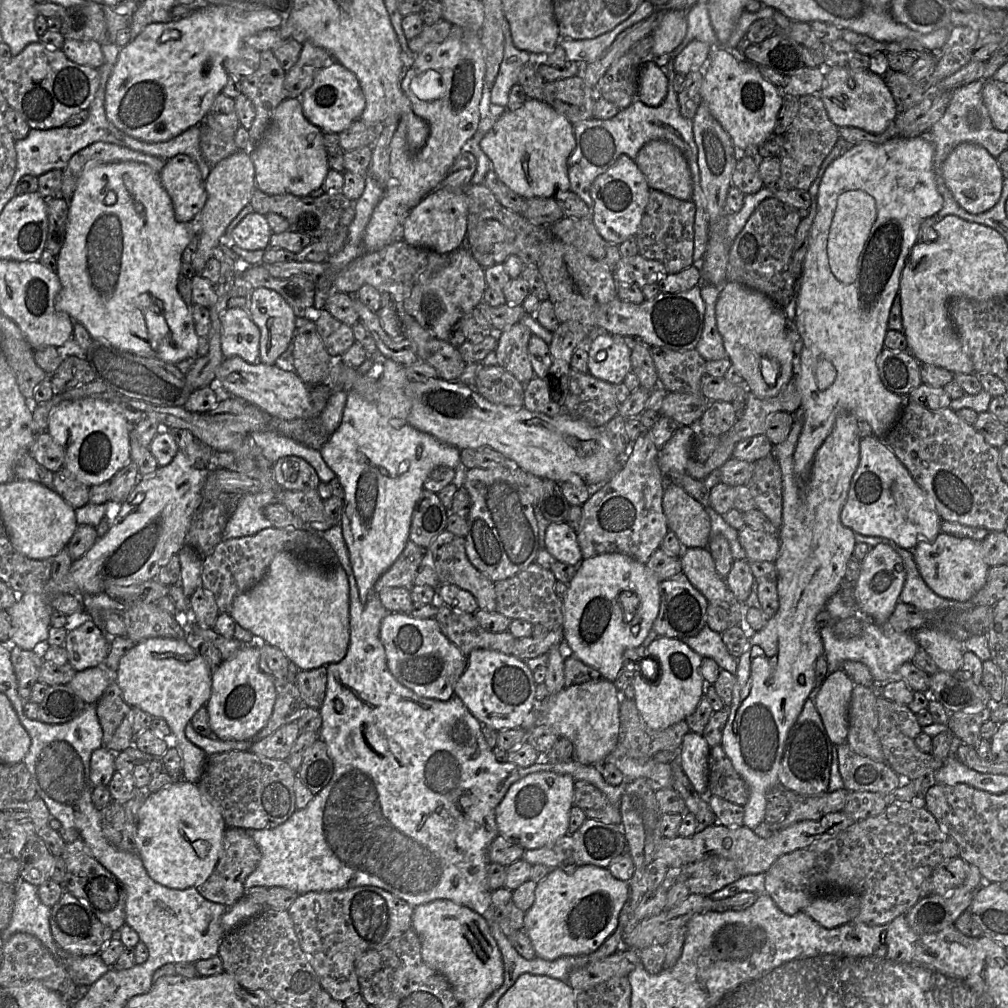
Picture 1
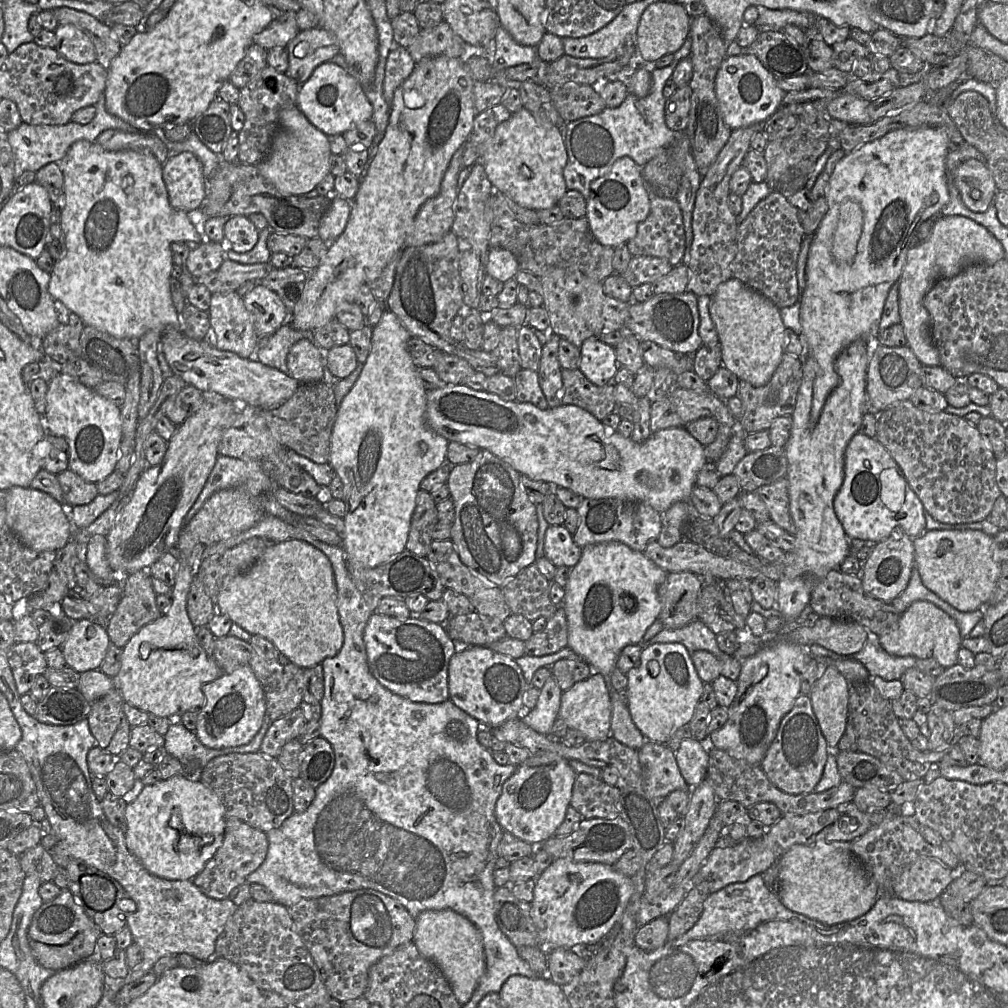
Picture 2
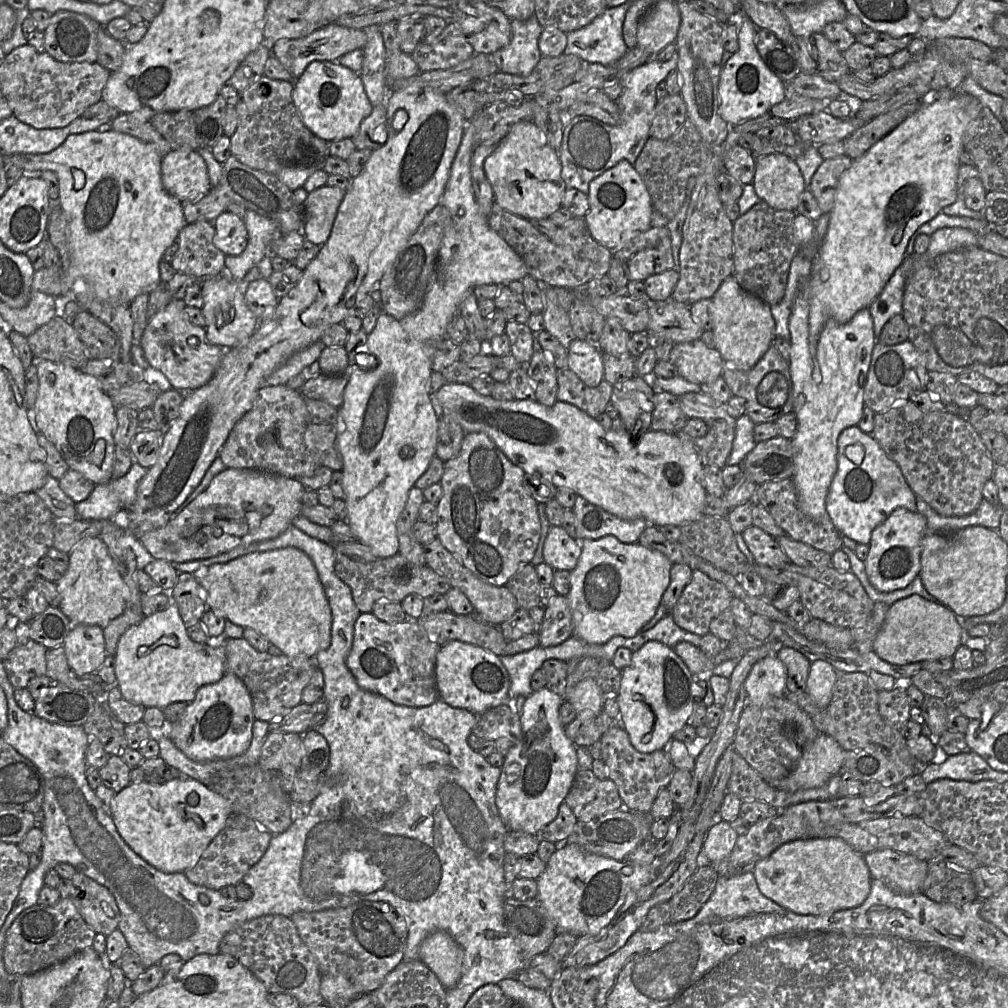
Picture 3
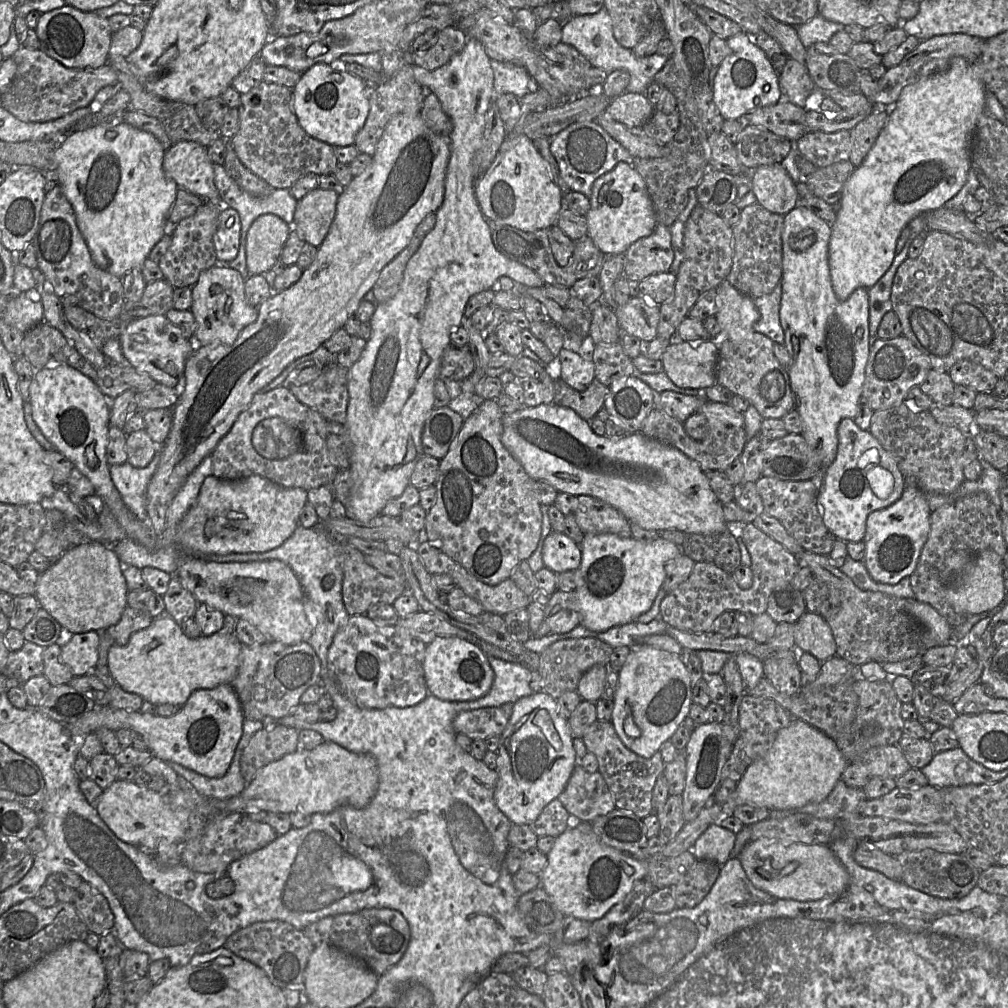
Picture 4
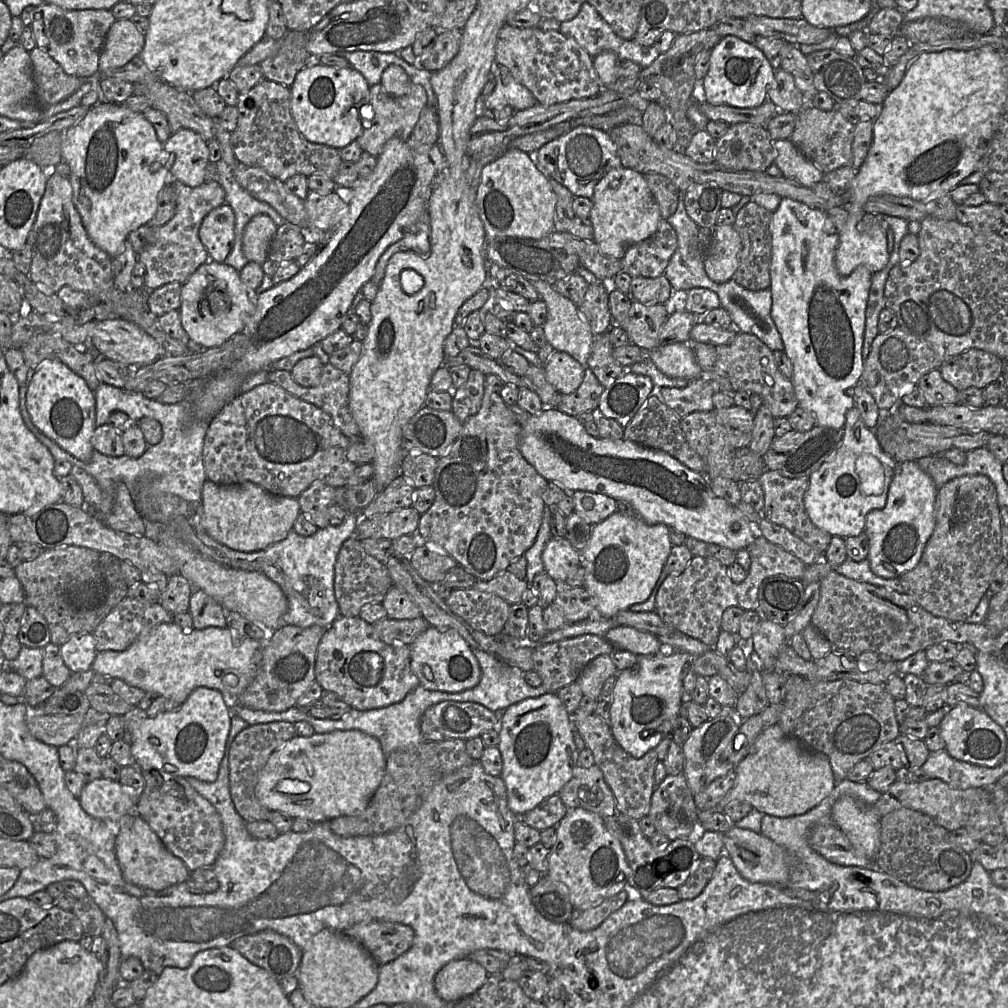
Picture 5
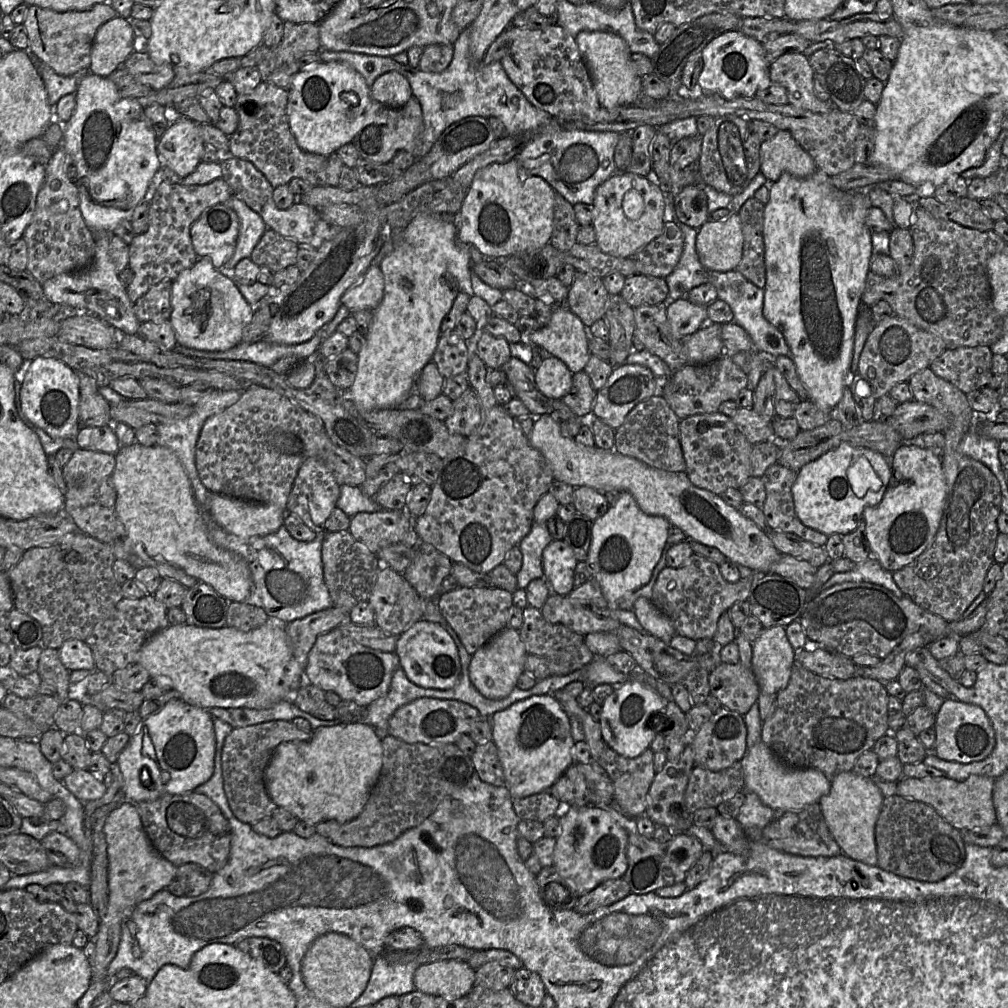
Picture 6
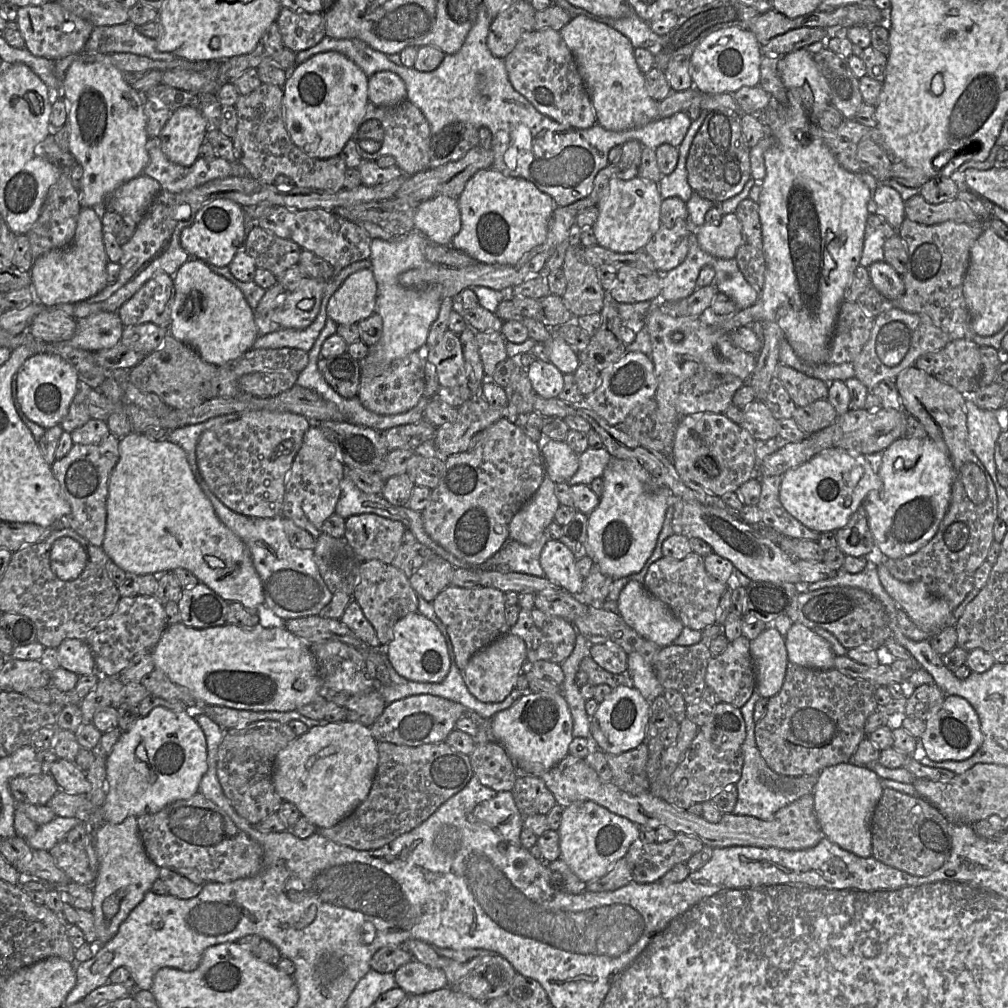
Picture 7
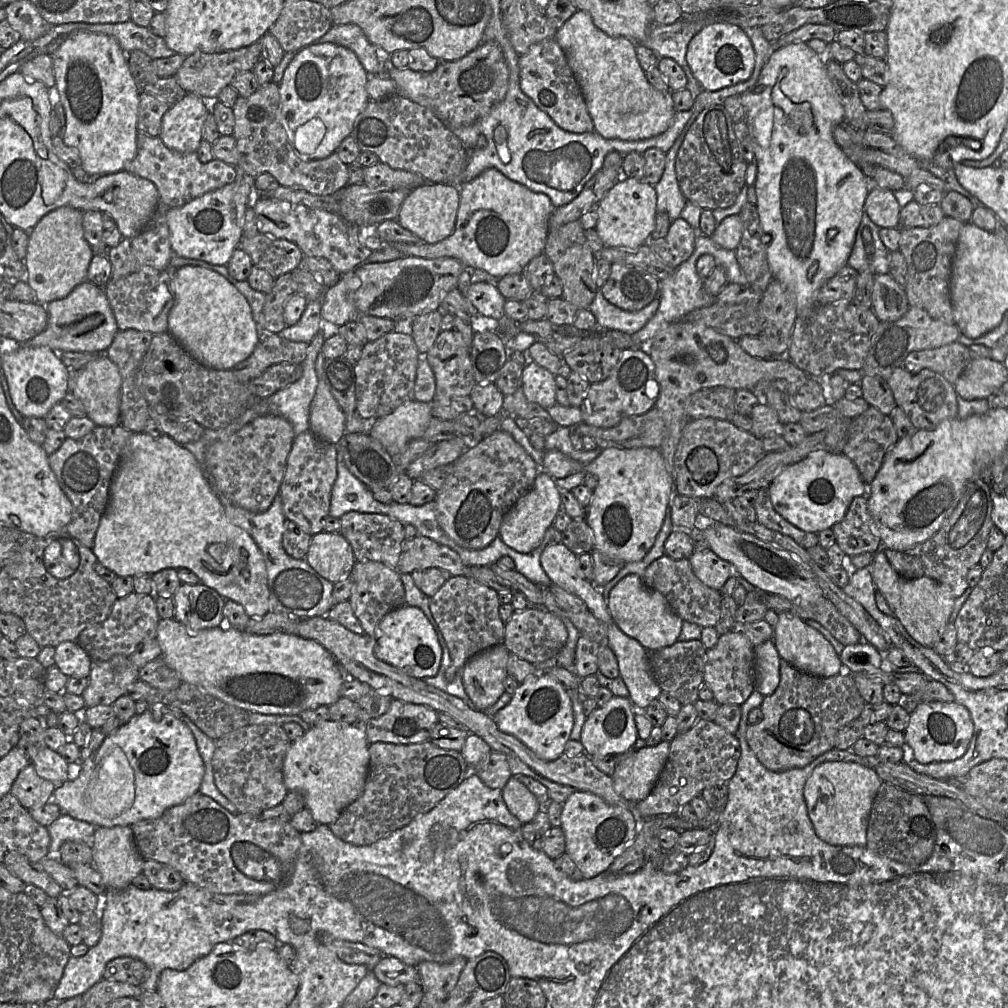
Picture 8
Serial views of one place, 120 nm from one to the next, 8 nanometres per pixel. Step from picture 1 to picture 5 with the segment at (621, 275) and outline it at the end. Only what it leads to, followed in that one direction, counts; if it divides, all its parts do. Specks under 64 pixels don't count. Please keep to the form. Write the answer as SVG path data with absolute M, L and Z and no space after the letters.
M661 219L656 232L649 238L627 248L622 261L622 271L634 277L656 278L664 274L677 248L677 235L668 220Z

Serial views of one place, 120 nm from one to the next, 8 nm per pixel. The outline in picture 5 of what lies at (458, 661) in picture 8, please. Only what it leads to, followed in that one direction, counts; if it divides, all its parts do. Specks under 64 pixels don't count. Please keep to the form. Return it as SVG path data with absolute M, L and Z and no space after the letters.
M475 588L454 589L445 602L471 628L488 636L504 634L511 605L501 597Z

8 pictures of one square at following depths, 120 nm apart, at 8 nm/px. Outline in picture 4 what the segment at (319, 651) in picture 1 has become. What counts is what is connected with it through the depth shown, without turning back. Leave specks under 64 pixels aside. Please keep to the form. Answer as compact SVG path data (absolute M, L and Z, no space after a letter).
M181 557L174 574L199 603L246 620L275 641L296 645L307 642L310 637L303 589L293 570L280 560L215 563Z

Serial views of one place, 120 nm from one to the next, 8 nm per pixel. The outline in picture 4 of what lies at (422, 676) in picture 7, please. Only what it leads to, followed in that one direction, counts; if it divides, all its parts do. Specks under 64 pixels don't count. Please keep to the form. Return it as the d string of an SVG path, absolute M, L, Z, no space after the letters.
M435 638L426 647L423 668L429 694L446 701L477 700L489 692L494 680L488 656L476 640Z

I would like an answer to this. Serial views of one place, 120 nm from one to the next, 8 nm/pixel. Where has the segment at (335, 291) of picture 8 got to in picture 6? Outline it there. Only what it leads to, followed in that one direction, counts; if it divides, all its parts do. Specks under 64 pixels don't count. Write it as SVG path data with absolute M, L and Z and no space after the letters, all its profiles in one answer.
M371 264L362 278L349 288L341 298L341 305L346 306L351 313L359 310L374 311L380 304L384 294L384 278L378 265Z

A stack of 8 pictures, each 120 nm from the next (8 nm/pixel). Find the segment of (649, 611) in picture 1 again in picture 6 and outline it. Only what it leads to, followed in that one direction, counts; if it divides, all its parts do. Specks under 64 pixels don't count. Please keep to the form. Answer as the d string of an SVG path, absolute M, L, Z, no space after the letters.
M625 491L603 516L593 521L586 561L591 577L598 581L603 591L608 608L617 607L617 601L626 593L649 582L666 544L669 526L666 518L645 514L633 496Z

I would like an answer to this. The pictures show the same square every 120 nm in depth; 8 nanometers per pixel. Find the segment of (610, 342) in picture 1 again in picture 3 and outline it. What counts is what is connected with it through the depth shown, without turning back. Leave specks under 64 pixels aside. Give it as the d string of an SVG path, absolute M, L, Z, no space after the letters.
M575 339L568 351L568 369L588 387L597 387L604 380L603 352L596 344Z

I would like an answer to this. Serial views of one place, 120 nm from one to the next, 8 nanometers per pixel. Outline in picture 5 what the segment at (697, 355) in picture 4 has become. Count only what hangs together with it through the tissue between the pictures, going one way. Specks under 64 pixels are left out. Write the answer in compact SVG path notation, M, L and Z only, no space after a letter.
M691 342L657 346L649 352L649 358L668 377L691 380L702 371L696 362Z

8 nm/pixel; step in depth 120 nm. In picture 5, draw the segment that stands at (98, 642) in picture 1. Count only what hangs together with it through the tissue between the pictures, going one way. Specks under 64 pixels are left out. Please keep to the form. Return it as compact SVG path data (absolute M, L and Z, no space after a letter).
M92 633L75 635L60 646L64 664L72 673L85 672L92 669L98 653L96 640Z

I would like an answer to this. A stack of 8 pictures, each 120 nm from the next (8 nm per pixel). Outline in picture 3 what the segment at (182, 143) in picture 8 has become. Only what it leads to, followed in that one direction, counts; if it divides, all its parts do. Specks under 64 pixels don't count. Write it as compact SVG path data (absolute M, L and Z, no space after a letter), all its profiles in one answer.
M192 148L171 150L161 163L165 190L180 202L194 202L212 189L203 157Z

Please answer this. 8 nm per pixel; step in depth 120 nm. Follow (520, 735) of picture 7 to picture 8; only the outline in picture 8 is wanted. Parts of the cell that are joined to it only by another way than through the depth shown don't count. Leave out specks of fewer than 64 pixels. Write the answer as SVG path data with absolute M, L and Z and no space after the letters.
M545 672L527 677L519 684L510 702L492 718L499 730L514 736L546 761L556 760L564 753L574 724L569 691Z

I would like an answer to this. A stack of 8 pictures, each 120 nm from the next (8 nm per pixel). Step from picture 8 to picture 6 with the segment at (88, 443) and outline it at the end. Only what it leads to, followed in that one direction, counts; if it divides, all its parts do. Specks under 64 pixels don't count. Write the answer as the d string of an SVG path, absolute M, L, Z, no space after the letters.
M79 447L62 468L67 487L64 494L64 509L81 532L103 543L122 540L127 536L125 527L116 513L117 494L112 483L115 465L114 454L85 450Z

